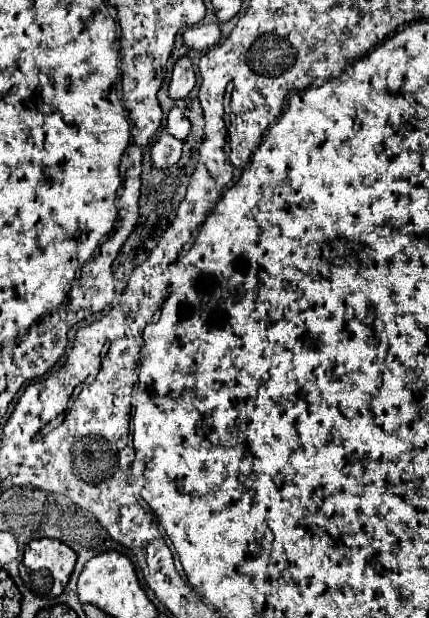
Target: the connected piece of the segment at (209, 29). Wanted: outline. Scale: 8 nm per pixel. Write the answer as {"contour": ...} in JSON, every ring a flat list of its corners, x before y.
{"contour":[[198,25,184,31,184,47,192,51,204,51,218,43,220,27,218,25]]}

